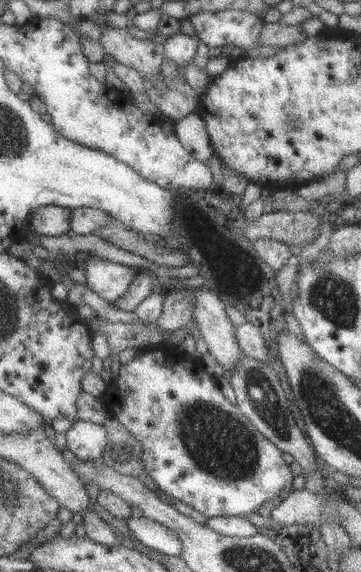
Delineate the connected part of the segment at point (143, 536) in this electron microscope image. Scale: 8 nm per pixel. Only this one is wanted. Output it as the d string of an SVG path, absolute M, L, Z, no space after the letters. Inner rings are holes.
M143 515L129 516L124 522L135 540L143 546L169 556L178 556L181 543L173 530Z

